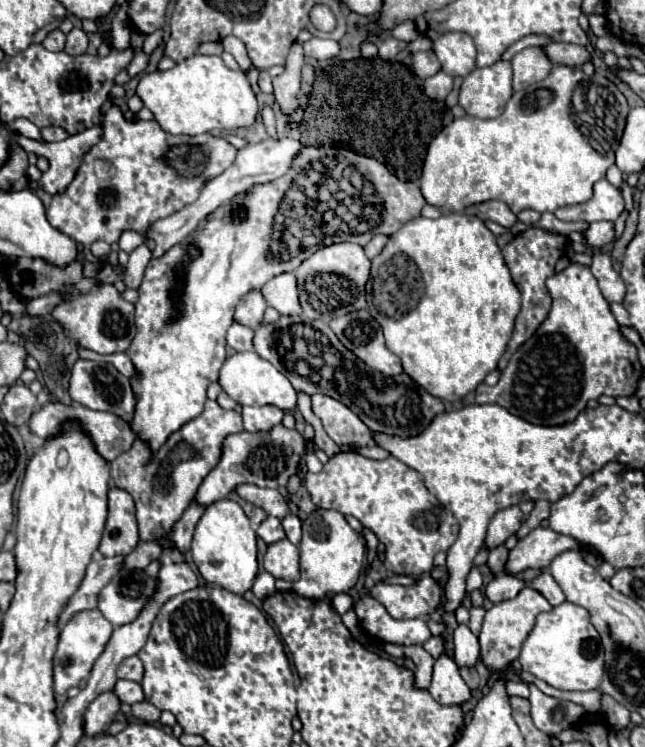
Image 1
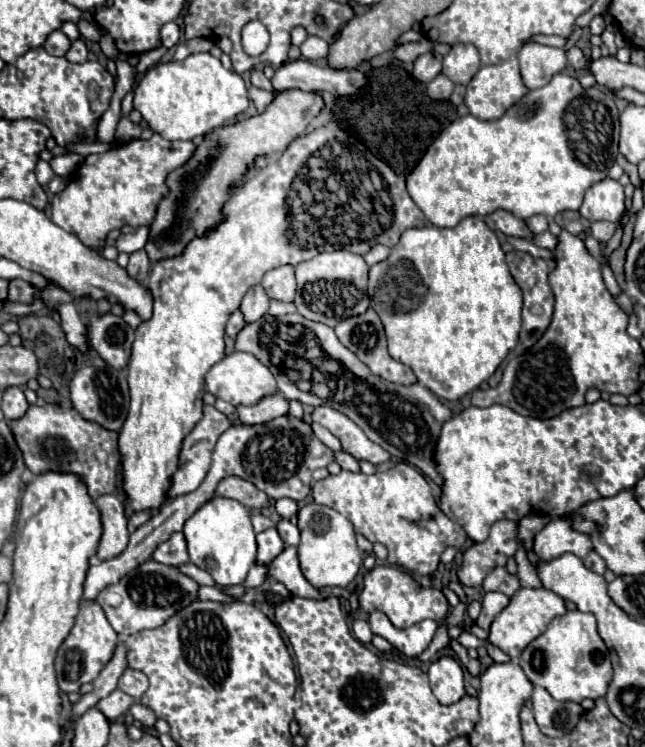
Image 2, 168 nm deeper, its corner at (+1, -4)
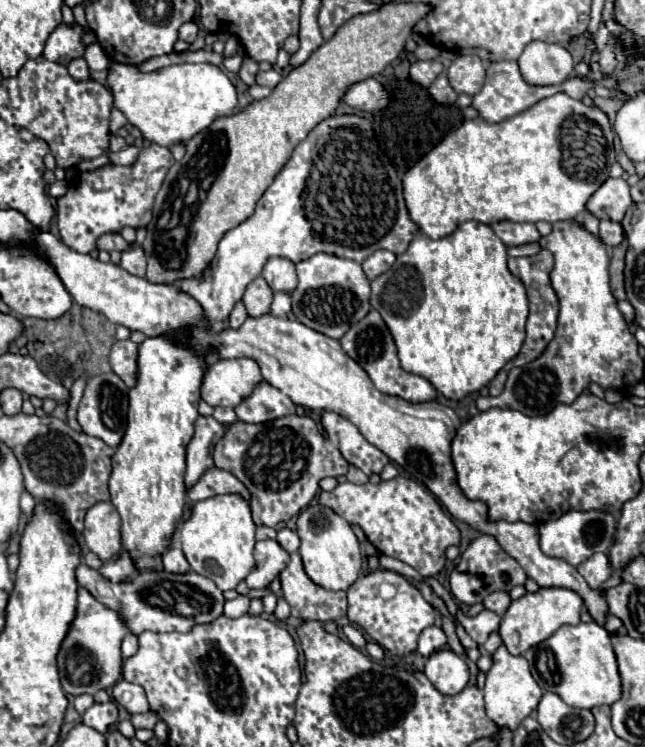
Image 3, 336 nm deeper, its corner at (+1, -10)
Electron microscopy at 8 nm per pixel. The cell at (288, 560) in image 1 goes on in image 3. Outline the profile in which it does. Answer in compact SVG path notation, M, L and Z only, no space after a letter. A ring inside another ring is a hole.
M298 553L290 555L290 563L280 573L282 593L292 607L296 619L318 619L318 621L340 621L346 615L346 593L328 591L314 585L302 569Z

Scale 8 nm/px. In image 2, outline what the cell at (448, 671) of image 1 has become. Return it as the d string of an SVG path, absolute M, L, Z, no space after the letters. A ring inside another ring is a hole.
M440 657L430 663L428 669L430 687L436 699L444 705L456 703L466 695L464 691L464 671L454 657Z

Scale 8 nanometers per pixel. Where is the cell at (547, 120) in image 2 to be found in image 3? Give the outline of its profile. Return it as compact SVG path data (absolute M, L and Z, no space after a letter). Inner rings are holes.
M560 91L502 123L486 123L480 117L462 123L404 173L404 199L410 219L430 239L446 237L470 219L486 225L504 219L520 223L536 223L542 219L548 223L572 221L584 211L588 197L606 181L612 163L614 129L606 113L598 107L586 107L582 101Z

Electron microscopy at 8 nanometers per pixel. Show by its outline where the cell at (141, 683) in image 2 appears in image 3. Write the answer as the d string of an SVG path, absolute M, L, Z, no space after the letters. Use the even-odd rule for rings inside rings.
M120 679L114 685L114 701L118 705L122 705L128 713L146 713L148 711L148 701L146 701L146 693L140 685L130 683L126 679Z

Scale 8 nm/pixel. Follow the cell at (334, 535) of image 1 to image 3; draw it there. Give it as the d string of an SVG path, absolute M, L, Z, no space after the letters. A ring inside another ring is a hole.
M312 503L298 515L298 537L300 537L300 557L306 575L320 587L330 591L348 589L361 573L362 553L360 543L346 519L336 515L332 509Z

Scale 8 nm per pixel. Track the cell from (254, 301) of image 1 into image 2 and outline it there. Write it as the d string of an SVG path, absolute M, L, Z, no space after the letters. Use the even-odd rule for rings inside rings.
M262 285L250 287L248 293L242 299L242 305L240 305L240 311L244 313L246 323L258 321L262 315L266 315L268 313L268 303L270 303L270 297L266 295Z

